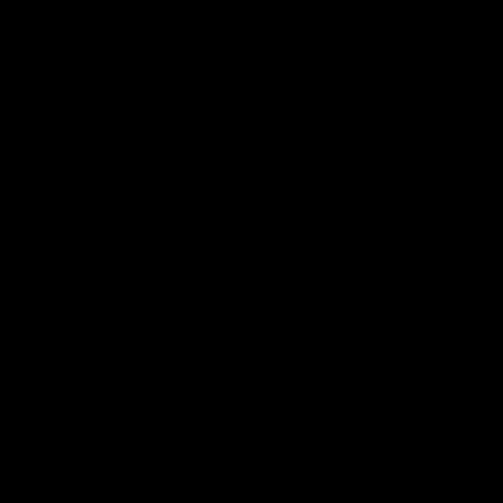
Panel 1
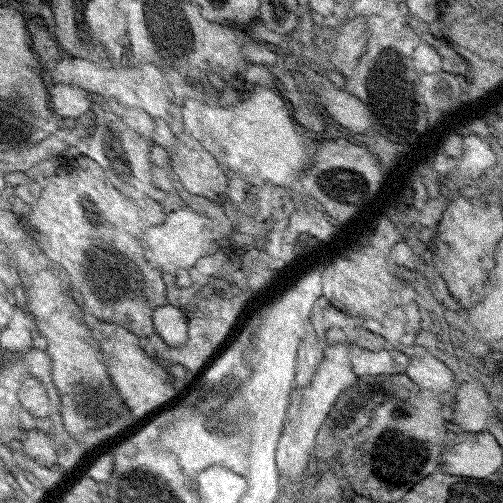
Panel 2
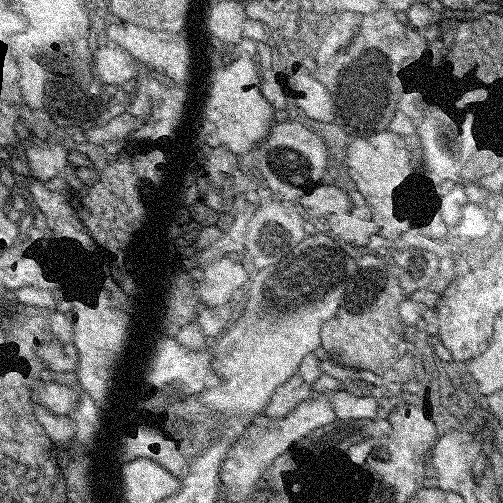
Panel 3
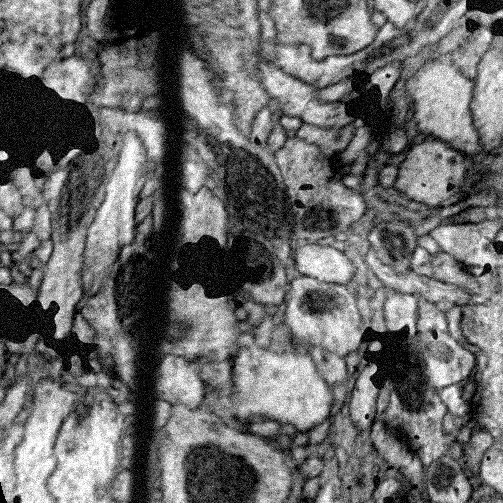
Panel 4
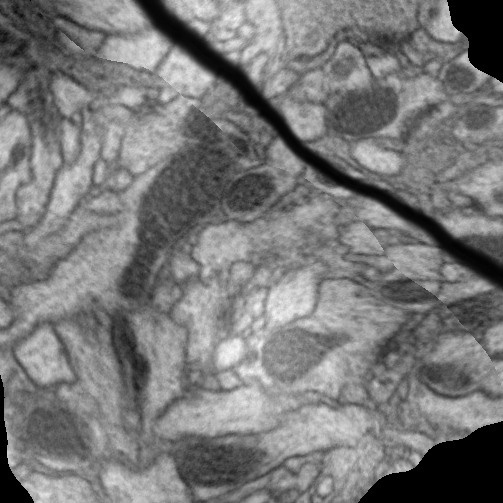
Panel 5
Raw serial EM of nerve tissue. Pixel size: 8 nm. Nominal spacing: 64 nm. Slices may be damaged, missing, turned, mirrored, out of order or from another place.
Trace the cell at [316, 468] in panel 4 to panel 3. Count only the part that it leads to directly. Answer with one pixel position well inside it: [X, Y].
[255, 30]

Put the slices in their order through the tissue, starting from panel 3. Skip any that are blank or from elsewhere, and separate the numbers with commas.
3, 2, 5, 4

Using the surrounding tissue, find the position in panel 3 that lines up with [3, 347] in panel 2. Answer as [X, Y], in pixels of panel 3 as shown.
[21, 302]

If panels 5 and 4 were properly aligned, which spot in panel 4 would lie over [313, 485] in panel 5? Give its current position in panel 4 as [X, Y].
[11, 264]

